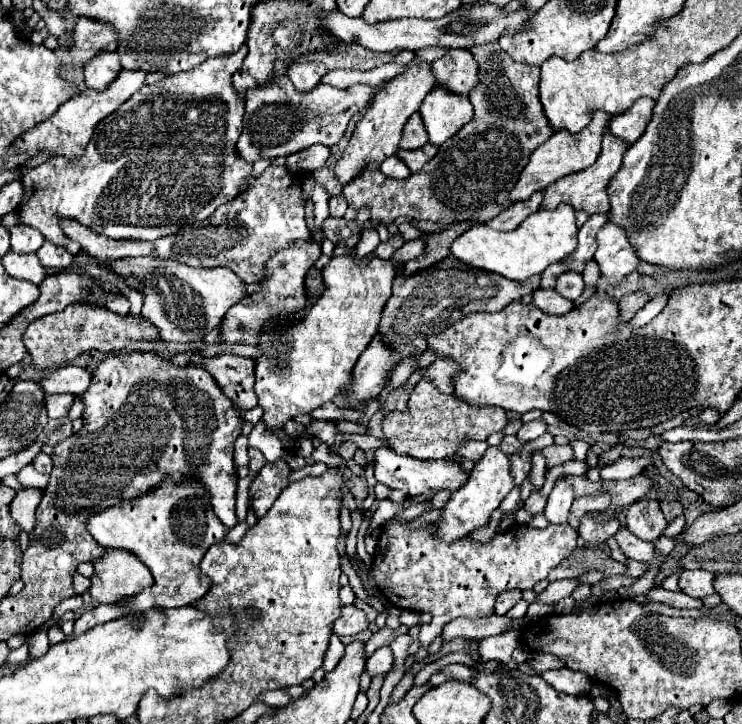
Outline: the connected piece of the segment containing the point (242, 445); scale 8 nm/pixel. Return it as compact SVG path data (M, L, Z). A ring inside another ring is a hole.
M240 435L234 443L234 463L236 467L244 467L250 463L250 457L248 457L248 439L244 435Z

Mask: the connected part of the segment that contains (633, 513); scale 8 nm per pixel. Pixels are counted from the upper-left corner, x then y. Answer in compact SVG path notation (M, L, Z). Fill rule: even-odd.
M646 497L628 507L626 525L628 529L632 529L636 537L644 541L656 541L668 523L660 511L658 501L652 497Z

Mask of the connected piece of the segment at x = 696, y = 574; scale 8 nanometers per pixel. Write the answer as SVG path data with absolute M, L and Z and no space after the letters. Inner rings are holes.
M702 569L696 571L682 571L680 575L680 587L686 595L692 597L708 597L712 593L716 593L714 589L714 573L704 573Z

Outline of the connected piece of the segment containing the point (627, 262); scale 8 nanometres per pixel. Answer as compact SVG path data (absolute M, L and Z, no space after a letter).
M606 223L596 235L598 249L594 253L594 261L600 265L602 275L608 279L612 287L618 287L624 277L636 271L640 259L632 253L632 245L624 237L624 231L612 223Z

